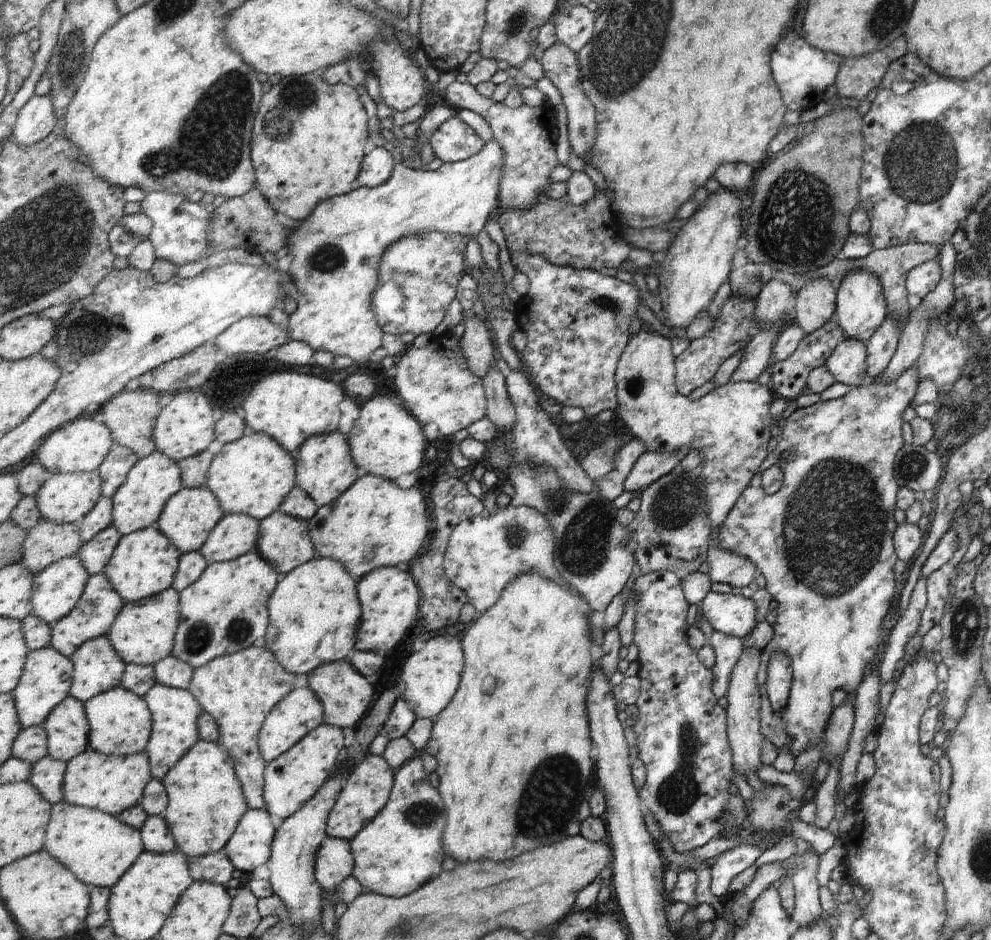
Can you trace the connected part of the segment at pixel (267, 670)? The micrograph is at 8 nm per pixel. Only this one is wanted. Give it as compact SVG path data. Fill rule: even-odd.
M250 646L239 652L223 655L212 660L211 663L205 664L204 667L194 669L194 671L195 674L193 675L189 691L200 701L204 712L211 714L217 721L217 724L220 725L220 743L233 757L236 774L244 787L244 795L248 805L251 809L266 810L268 802L264 796L264 774L268 762L265 762L264 756L261 756L260 732L265 724L265 720L268 719L268 716L277 704L296 689L295 682L297 682L297 678L295 678L295 674L287 672L285 666L281 664L280 660L277 660L277 656L273 656L273 652L265 646Z

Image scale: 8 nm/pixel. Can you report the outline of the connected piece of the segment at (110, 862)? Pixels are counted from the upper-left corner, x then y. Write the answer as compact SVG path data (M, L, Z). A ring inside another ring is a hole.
M63 801L52 805L52 819L49 821L45 839L45 850L52 853L71 872L89 887L105 887L112 889L123 878L123 875L137 862L145 851L142 832L125 824L119 817L113 816L102 810L87 808Z

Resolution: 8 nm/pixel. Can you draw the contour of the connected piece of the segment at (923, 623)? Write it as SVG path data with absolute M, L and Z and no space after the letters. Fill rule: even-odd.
M940 569L934 570L927 576L925 584L926 603L921 611L917 636L923 636L933 626L938 625L944 615L945 604L948 602L949 580Z

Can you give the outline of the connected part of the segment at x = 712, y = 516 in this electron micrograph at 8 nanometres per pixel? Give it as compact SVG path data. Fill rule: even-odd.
M643 326L637 334L632 336L617 368L616 381L618 392L618 406L616 410L633 435L643 440L651 452L681 452L681 450L697 450L701 454L701 480L705 482L705 492L709 498L709 520L712 524L712 532L708 550L708 575L712 582L728 584L729 586L742 588L753 580L755 566L747 558L737 556L733 552L723 550L717 546L717 535L724 524L736 500L740 498L741 491L749 484L753 474L765 456L768 455L767 441L770 438L771 417L769 405L773 398L768 386L755 381L730 382L721 388L711 389L699 400L691 400L676 387L676 357L671 352L671 339L661 336L657 332L651 332L651 328Z

